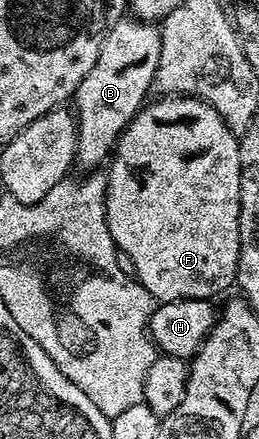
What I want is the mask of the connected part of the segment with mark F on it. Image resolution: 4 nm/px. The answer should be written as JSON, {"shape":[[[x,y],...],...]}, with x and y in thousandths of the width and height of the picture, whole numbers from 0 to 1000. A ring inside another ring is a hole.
{"shape":[[[641,214],[625,228],[583,226],[502,273],[502,282],[456,312],[421,367],[409,401],[409,503],[440,554],[467,581],[502,590],[498,608],[517,608],[514,626],[595,672],[598,686],[645,683],[811,683],[838,665],[907,645],[927,588],[927,342],[923,312],[865,278],[865,269],[799,228],[757,219]]]}

